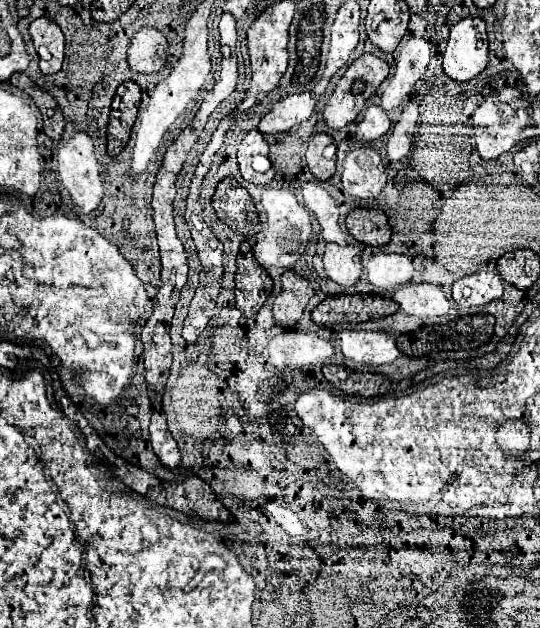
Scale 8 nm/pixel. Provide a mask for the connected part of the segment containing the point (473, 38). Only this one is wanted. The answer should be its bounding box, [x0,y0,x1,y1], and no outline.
[443,16,487,82]

